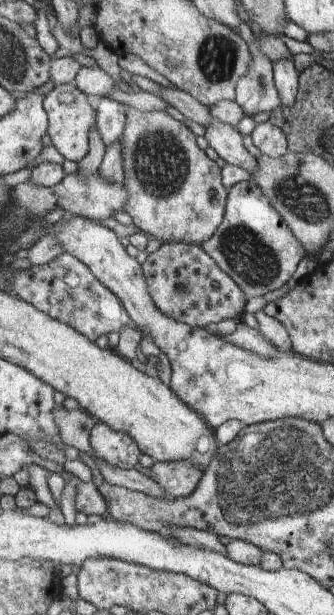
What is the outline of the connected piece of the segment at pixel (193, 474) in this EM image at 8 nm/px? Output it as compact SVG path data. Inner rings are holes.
M157 461L151 467L152 478L172 497L187 497L195 492L203 478L203 470L192 461Z

